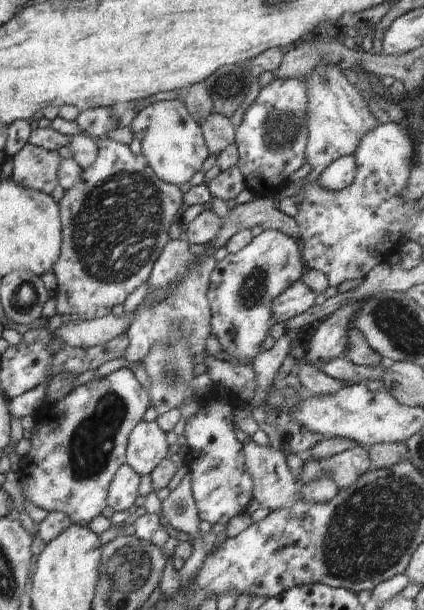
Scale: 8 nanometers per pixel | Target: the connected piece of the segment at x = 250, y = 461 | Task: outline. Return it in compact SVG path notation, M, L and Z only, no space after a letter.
M250 438L248 444L243 444L243 455L245 456L247 471L253 476L253 498L258 500L260 506L273 513L280 509L290 508L299 500L301 489L288 465L286 465L283 451L272 446L261 447Z

